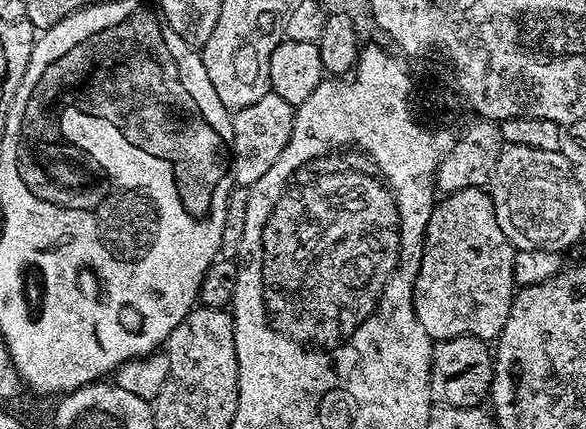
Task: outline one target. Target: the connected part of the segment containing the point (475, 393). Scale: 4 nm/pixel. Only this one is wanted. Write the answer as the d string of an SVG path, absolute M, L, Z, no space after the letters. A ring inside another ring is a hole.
M464 334L442 338L432 347L429 360L429 397L436 405L467 408L481 406L493 385L493 354L484 341Z

